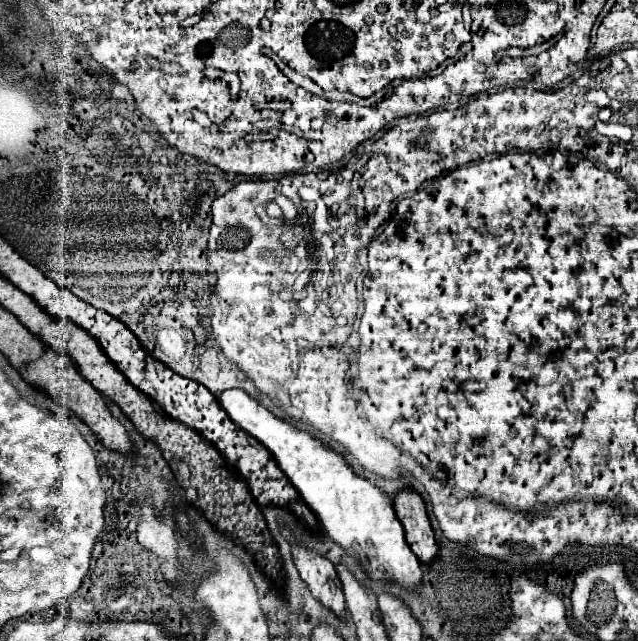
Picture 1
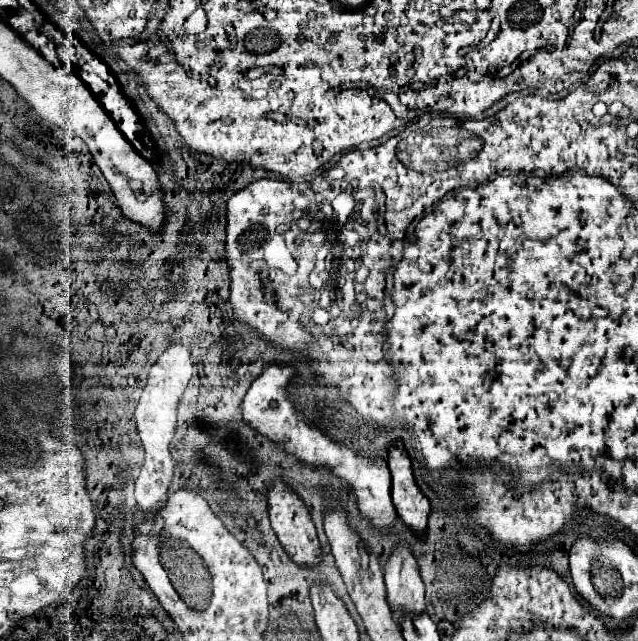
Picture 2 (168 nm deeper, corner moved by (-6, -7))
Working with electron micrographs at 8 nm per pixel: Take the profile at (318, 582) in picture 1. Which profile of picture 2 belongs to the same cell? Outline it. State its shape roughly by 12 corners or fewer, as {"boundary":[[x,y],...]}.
{"boundary":[[282,480],[268,490],[280,544],[298,564],[318,564],[314,522]]}

